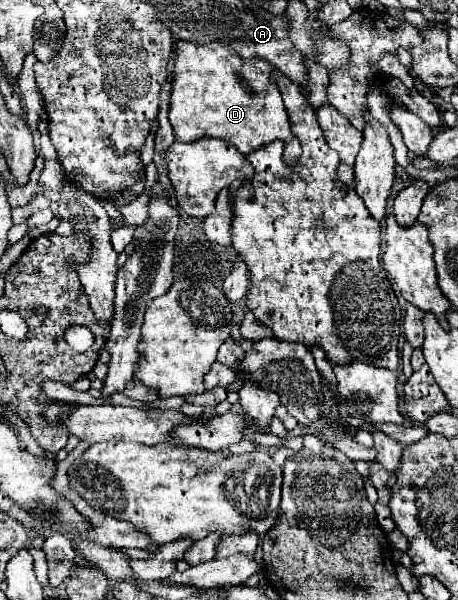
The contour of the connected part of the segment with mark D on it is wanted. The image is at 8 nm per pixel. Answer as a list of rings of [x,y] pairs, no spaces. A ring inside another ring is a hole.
[[[179,40],[179,42],[177,42],[177,44],[175,44],[175,64],[173,64],[173,80],[171,80],[171,98],[169,98],[169,122],[171,122],[171,126],[173,126],[173,134],[175,134],[175,140],[177,140],[177,142],[193,142],[193,140],[197,140],[197,138],[201,138],[201,136],[207,136],[207,138],[221,138],[221,140],[225,140],[225,142],[229,142],[229,144],[231,144],[231,146],[235,146],[235,148],[237,148],[237,150],[239,150],[239,152],[241,152],[241,154],[249,154],[249,152],[253,152],[253,150],[257,150],[257,148],[261,148],[261,146],[265,146],[265,144],[269,144],[269,142],[273,142],[273,140],[283,140],[283,142],[285,142],[285,162],[287,162],[287,164],[295,164],[295,162],[297,162],[297,158],[299,158],[299,154],[301,154],[301,146],[299,146],[299,142],[297,142],[297,138],[295,138],[295,136],[293,136],[293,134],[291,134],[291,126],[289,126],[289,118],[287,118],[287,110],[285,110],[285,106],[283,106],[283,98],[281,98],[281,92],[279,92],[279,88],[277,88],[277,84],[275,84],[275,82],[273,82],[273,80],[271,80],[271,72],[273,72],[273,70],[275,70],[275,66],[271,66],[271,64],[269,64],[269,62],[263,62],[263,60],[259,60],[259,76],[257,76],[257,64],[253,64],[253,66],[251,66],[251,70],[245,70],[245,68],[243,68],[243,74],[241,74],[241,68],[239,68],[239,62],[237,62],[237,60],[239,60],[239,56],[237,56],[237,54],[235,54],[235,52],[233,52],[233,48],[231,48],[231,46],[227,46],[227,44],[221,44],[221,42],[209,42],[209,44],[197,44],[197,42],[185,42],[185,40]],[[239,74],[241,74],[241,76],[243,76],[243,78],[245,78],[245,80],[247,80],[247,84],[249,84],[249,86],[251,86],[251,90],[253,90],[253,94],[251,94],[251,92],[247,92],[247,90],[245,90],[245,88],[243,88],[243,86],[241,86],[241,80],[239,80],[239,78],[237,78],[237,76],[239,76]]]

